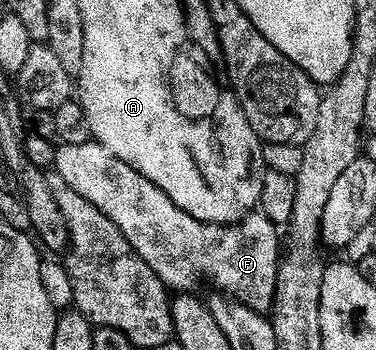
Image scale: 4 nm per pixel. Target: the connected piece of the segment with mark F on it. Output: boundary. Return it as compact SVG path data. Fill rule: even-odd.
M89 141L82 145L70 145L60 143L56 147L56 162L54 169L74 189L94 205L130 241L134 253L154 269L154 273L164 282L164 286L176 293L192 293L195 288L205 279L208 283L213 283L217 292L223 293L229 299L236 299L242 305L246 305L254 311L261 313L271 312L272 298L276 292L276 265L280 262L282 254L282 239L276 236L277 224L271 223L260 214L259 210L253 209L237 223L207 223L201 219L196 219L190 213L186 213L173 199L166 197L154 181L142 177L126 161L110 154L103 145L95 141Z

